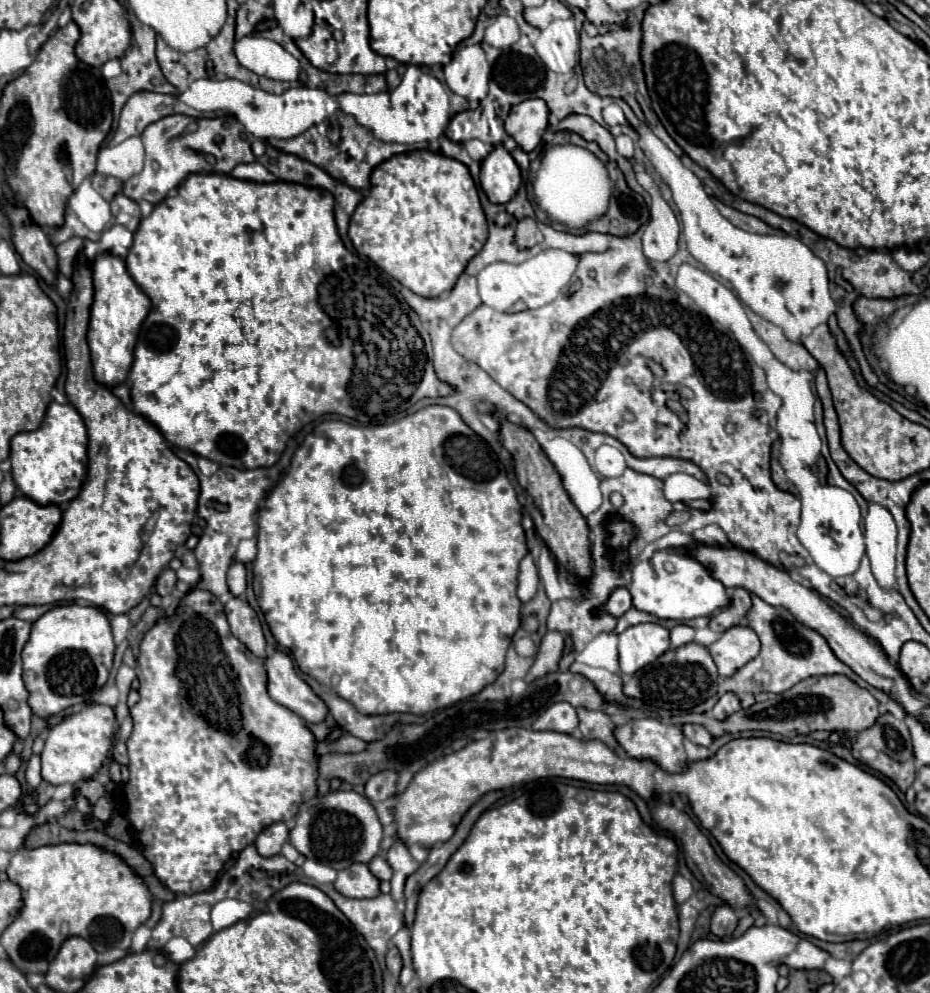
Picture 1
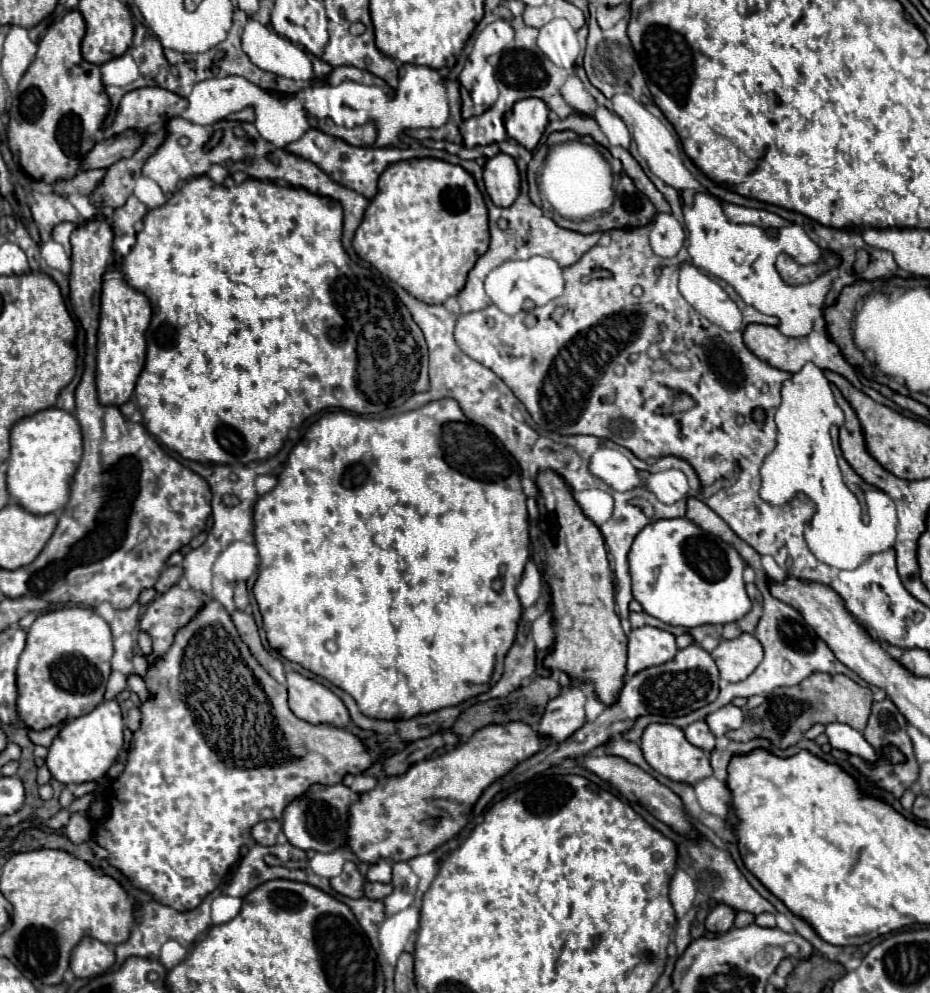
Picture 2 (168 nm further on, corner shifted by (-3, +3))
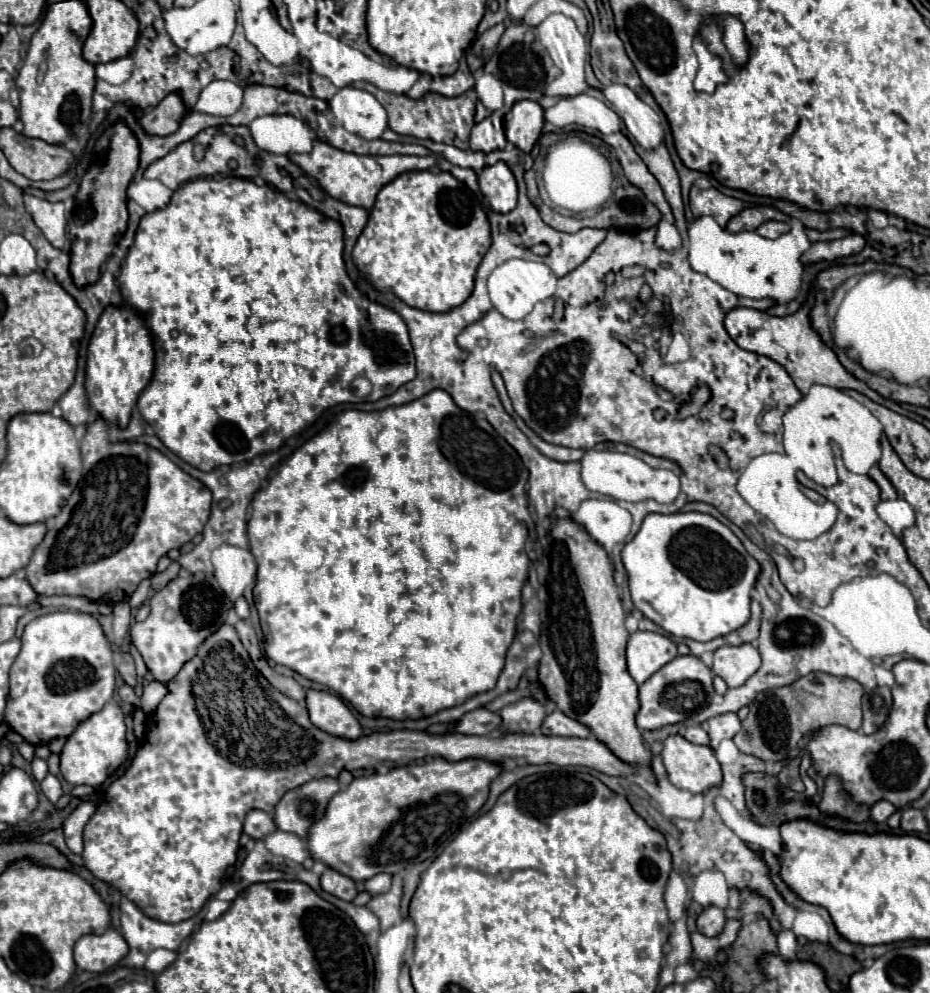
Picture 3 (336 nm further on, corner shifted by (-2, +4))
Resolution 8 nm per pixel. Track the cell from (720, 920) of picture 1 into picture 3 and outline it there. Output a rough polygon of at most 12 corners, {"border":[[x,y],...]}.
{"border":[[705,907],[697,929],[707,937],[725,927],[725,911]]}

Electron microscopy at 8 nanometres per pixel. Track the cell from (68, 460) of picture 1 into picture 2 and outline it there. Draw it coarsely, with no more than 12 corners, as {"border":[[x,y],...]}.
{"border":[[46,408],[10,434],[8,492],[66,506],[82,460],[74,414]]}

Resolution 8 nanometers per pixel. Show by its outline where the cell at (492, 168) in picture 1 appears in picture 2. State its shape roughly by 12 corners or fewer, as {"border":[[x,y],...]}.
{"border":[[498,152],[484,166],[484,184],[496,206],[520,192],[512,156]]}

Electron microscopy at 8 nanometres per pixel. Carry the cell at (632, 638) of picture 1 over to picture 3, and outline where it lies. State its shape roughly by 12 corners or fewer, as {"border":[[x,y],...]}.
{"border":[[637,631],[627,669],[637,685],[677,657],[675,643]]}

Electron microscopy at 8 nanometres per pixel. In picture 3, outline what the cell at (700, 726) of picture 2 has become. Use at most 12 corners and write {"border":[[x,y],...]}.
{"border":[[701,725],[685,729],[683,737],[697,745],[709,745],[709,735]]}

